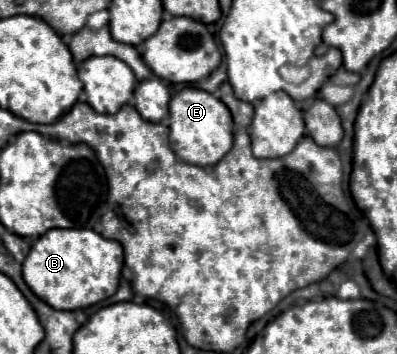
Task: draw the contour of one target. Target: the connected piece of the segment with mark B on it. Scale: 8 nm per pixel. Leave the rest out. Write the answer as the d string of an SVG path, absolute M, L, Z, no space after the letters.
M50 229L32 245L22 275L34 295L50 307L74 311L112 297L118 289L122 265L124 251L118 241L106 239L92 229Z

